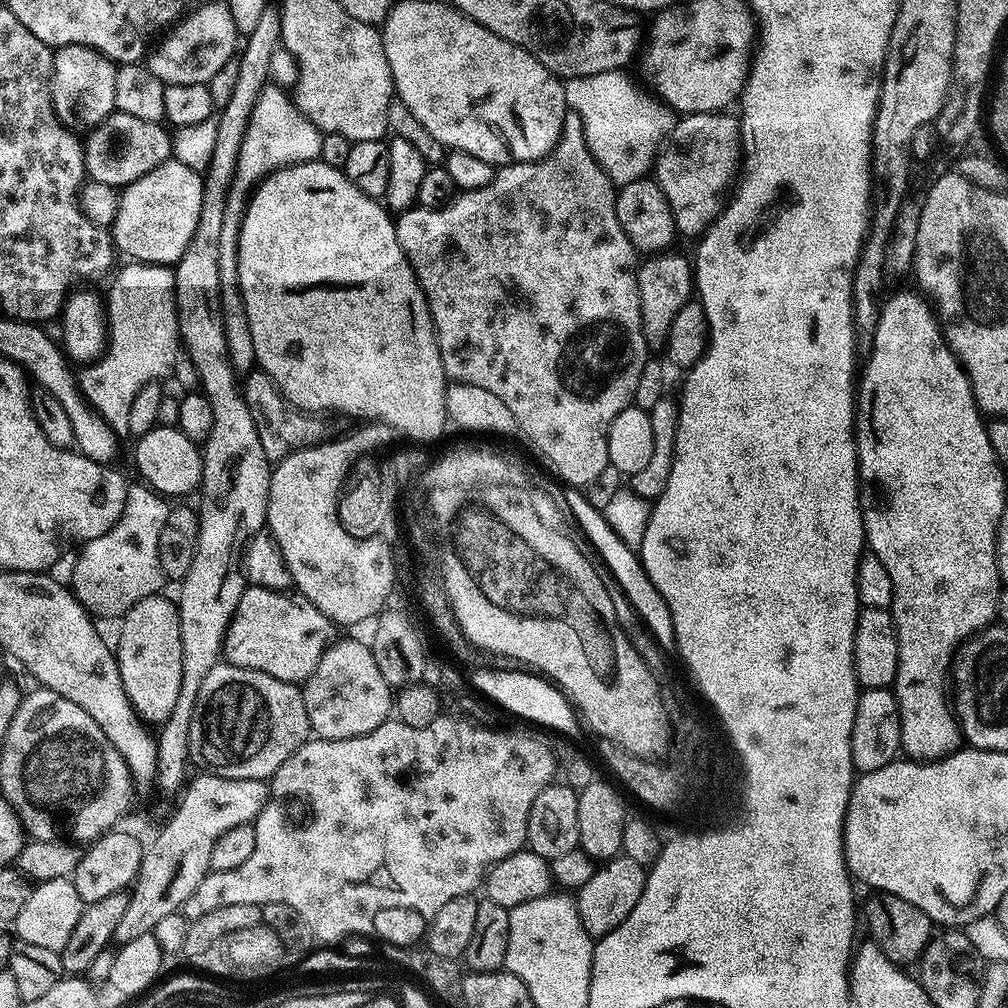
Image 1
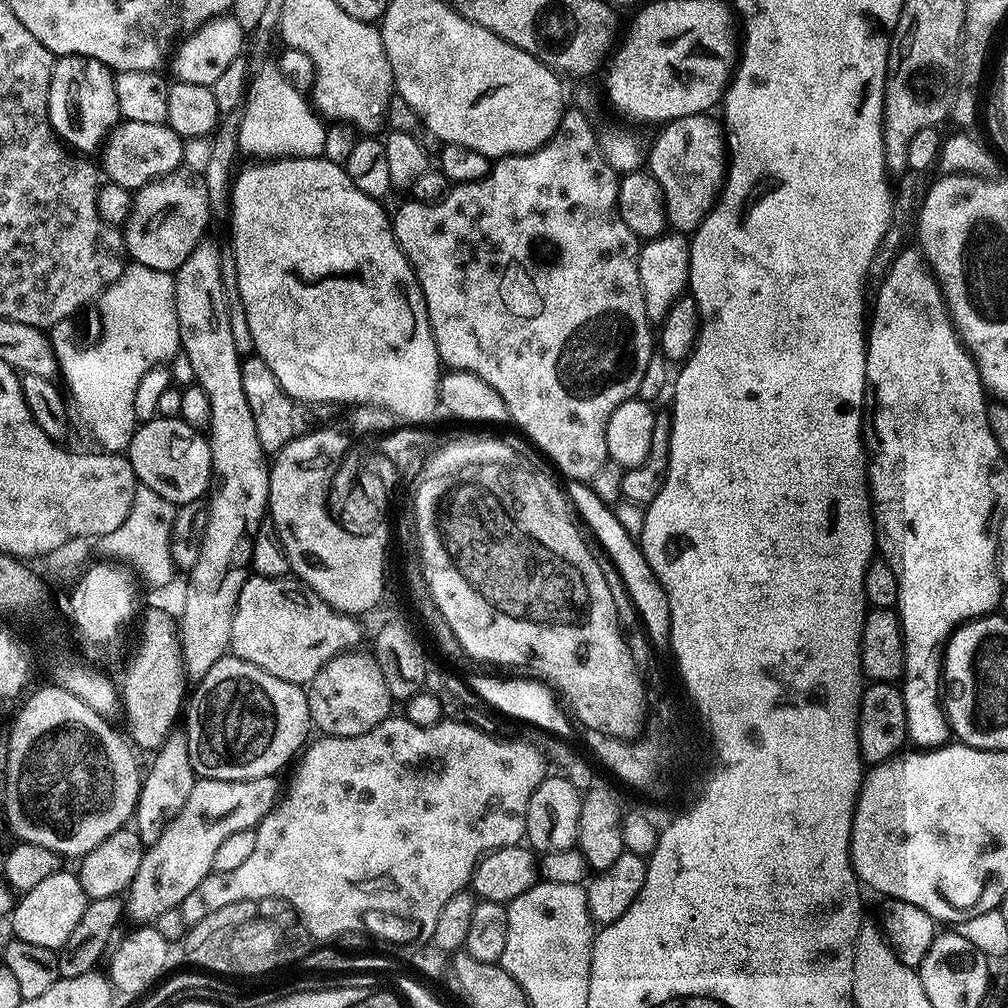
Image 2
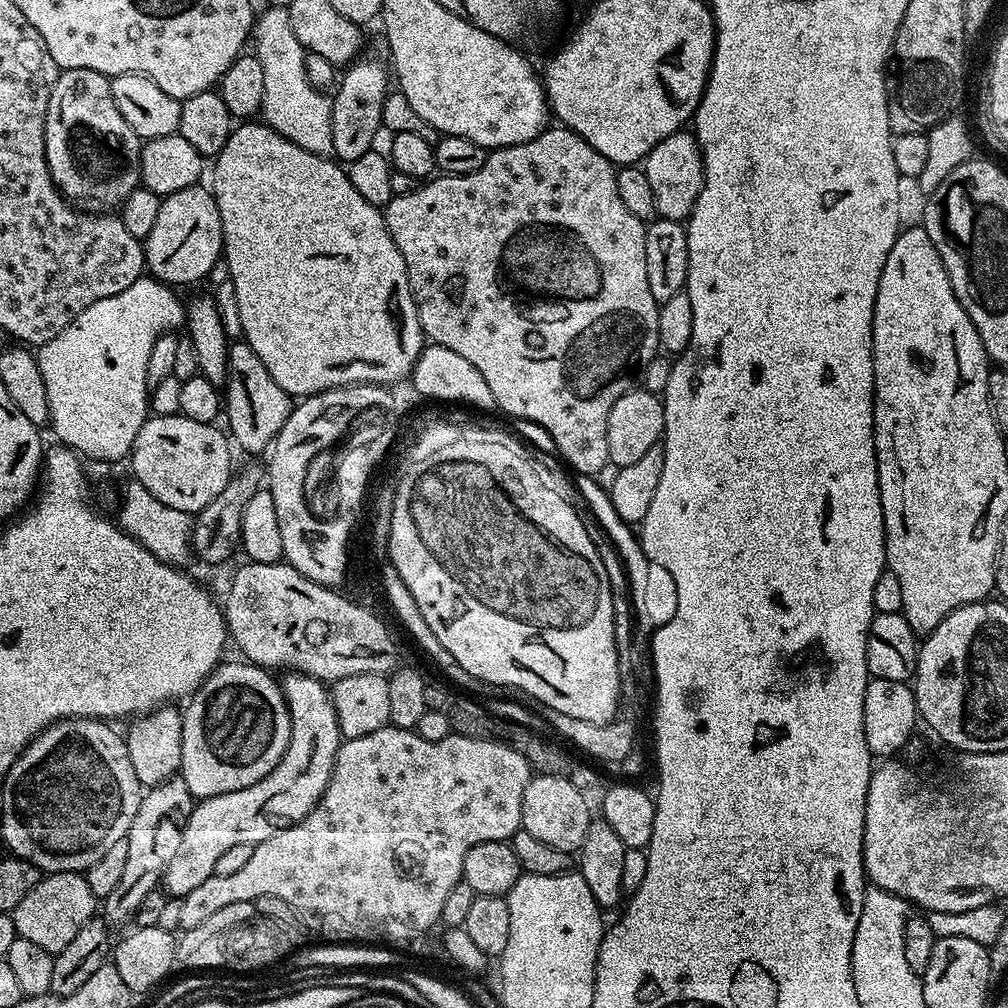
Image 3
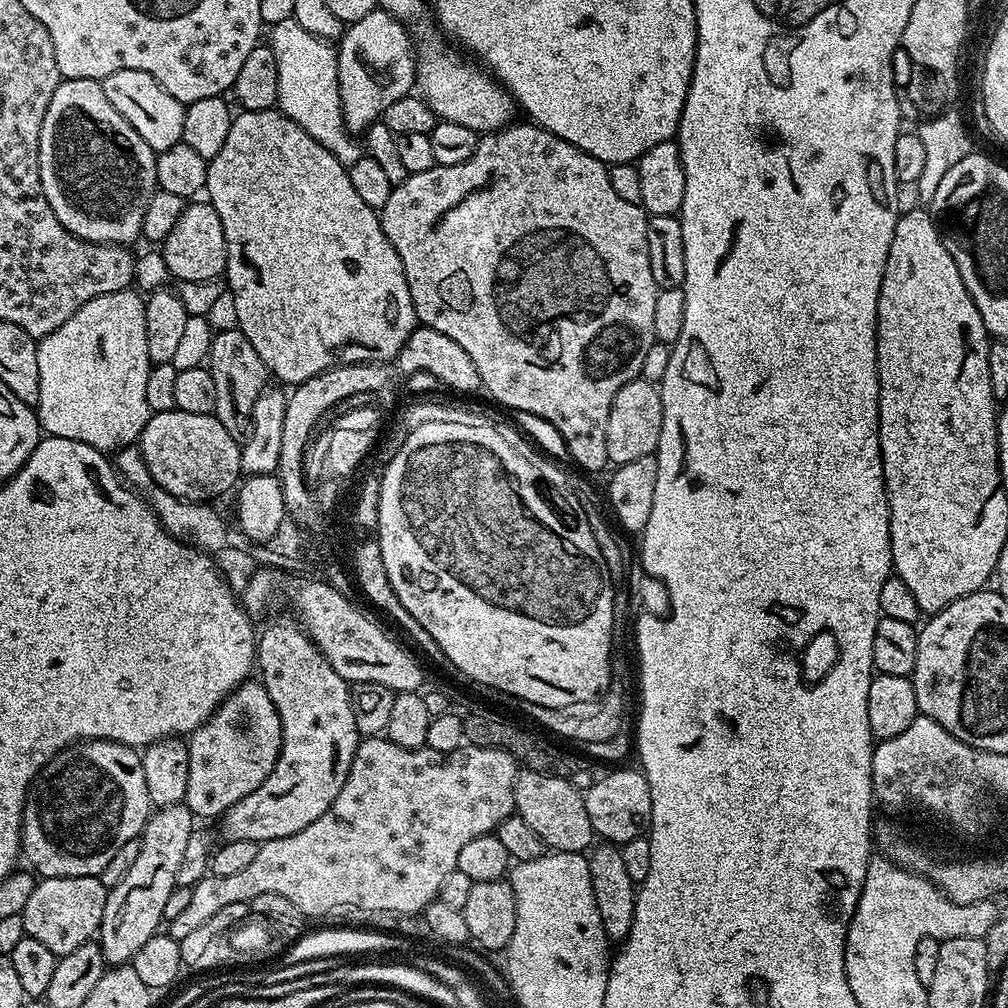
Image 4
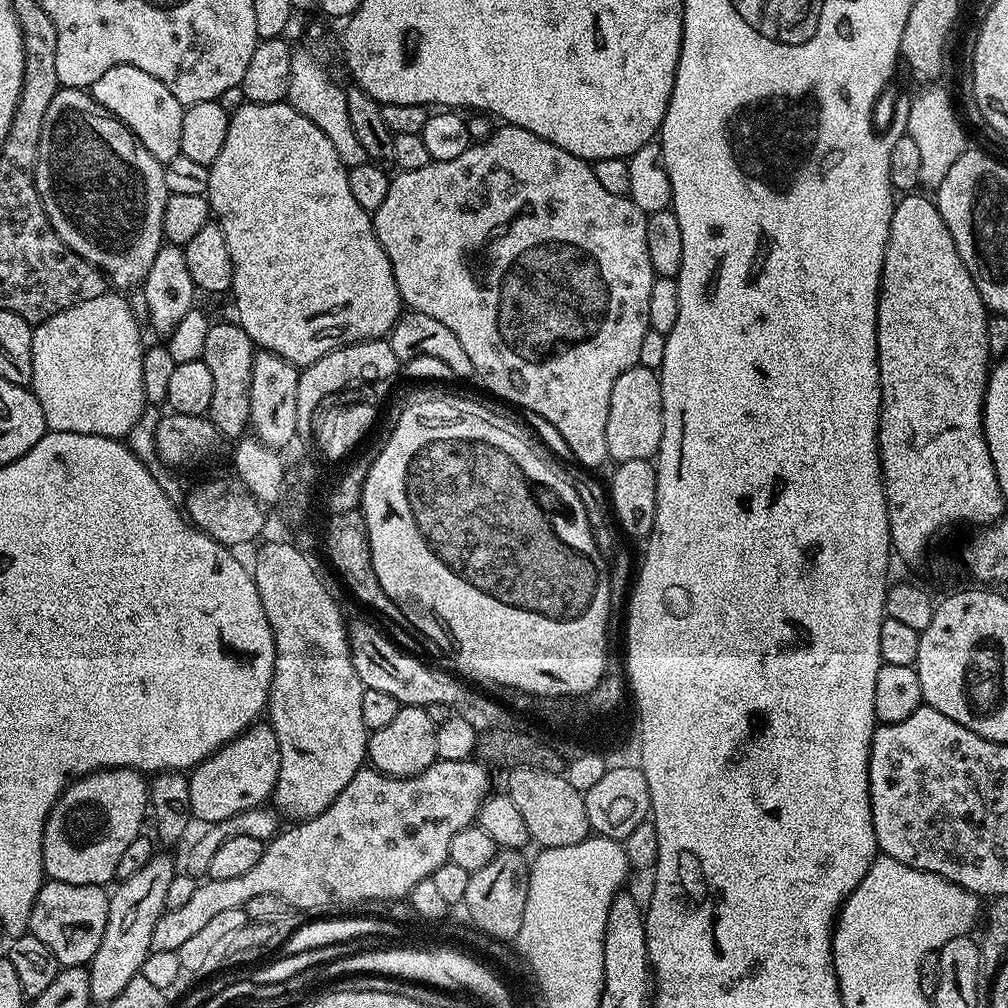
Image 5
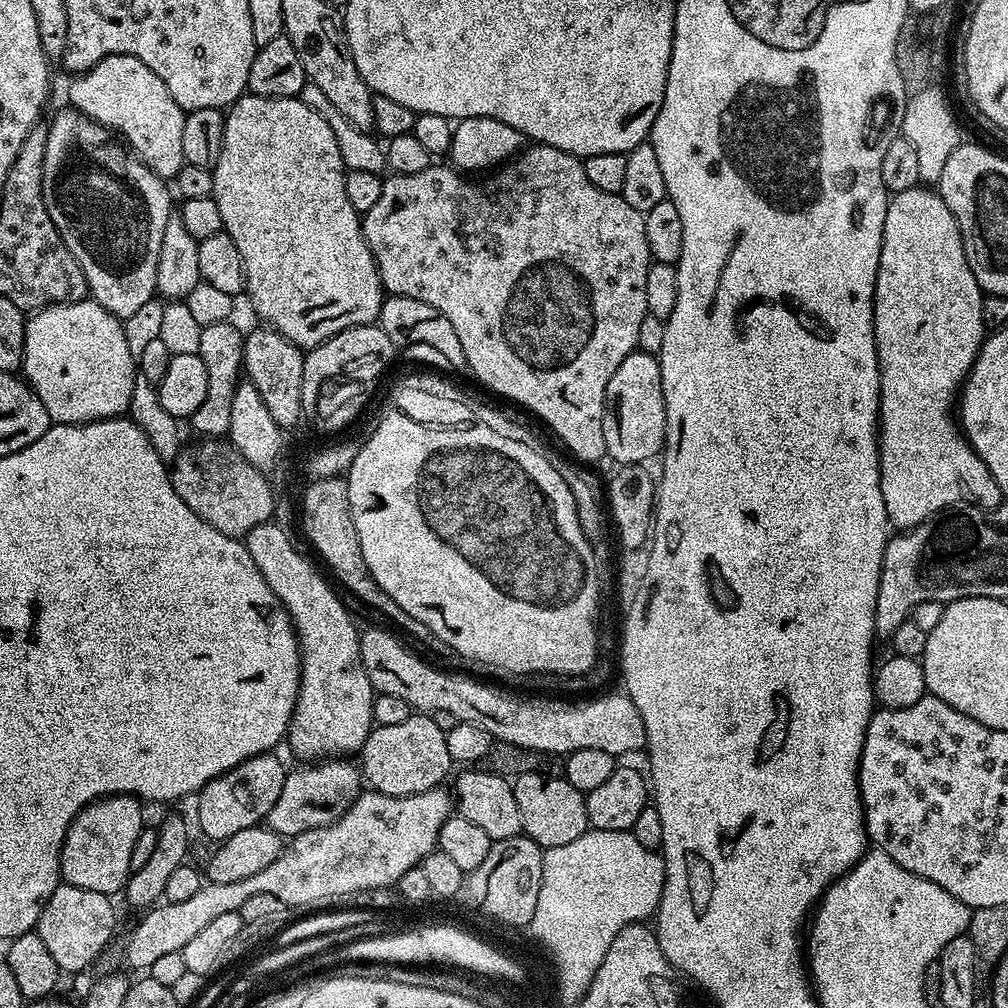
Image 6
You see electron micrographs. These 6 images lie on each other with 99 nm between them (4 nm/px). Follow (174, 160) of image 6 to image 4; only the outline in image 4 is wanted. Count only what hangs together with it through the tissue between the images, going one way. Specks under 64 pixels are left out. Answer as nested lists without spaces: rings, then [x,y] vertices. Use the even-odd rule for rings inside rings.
[[[118,70],[110,74],[102,81],[106,90],[106,98],[110,98],[110,106],[142,134],[142,142],[150,146],[152,151],[159,154],[170,150],[170,146],[181,143],[184,135],[182,134],[182,122],[186,122],[184,113],[186,105],[178,102],[174,94],[166,94],[162,86],[150,74],[142,70]]]

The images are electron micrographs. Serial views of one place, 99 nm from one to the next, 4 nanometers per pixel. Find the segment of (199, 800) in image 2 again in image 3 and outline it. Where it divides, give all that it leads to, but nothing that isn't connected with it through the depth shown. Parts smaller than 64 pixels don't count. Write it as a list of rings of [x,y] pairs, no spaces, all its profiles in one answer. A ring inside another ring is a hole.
[[[289,671],[285,676],[288,677],[283,677],[282,687],[290,710],[292,733],[284,756],[276,763],[274,770],[270,770],[270,774],[266,774],[266,778],[254,782],[254,786],[246,786],[242,790],[234,790],[226,794],[214,794],[210,798],[199,801],[193,807],[190,818],[182,830],[182,842],[178,842],[178,854],[174,854],[174,858],[170,858],[170,866],[166,866],[164,871],[162,888],[163,891],[168,891],[169,897],[183,898],[201,882],[206,882],[206,878],[214,875],[218,866],[218,858],[222,858],[222,854],[226,854],[226,850],[231,850],[234,846],[261,844],[266,838],[270,838],[283,828],[289,828],[292,824],[302,822],[302,818],[306,818],[306,814],[310,814],[316,803],[323,798],[342,743],[338,714],[334,710],[332,694],[325,681],[308,676],[305,672]]]

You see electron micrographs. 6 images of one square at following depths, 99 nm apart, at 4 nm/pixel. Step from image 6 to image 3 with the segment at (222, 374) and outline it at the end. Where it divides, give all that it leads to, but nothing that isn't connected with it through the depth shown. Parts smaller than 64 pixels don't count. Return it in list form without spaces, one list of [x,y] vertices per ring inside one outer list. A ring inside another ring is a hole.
[[[236,342],[231,345],[228,349],[228,379],[226,381],[226,420],[228,416],[228,424],[227,427],[230,429],[232,427],[231,435],[234,437],[236,435],[235,443],[238,445],[240,443],[240,448],[244,452],[264,452],[267,453],[269,449],[271,449],[275,439],[276,435],[280,433],[282,430],[282,426],[286,426],[286,420],[290,418],[290,414],[292,413],[293,407],[294,407],[294,400],[293,397],[288,395],[288,392],[286,390],[282,390],[282,386],[278,386],[278,382],[274,382],[274,378],[270,378],[270,370],[266,370],[266,366],[262,366],[262,358],[258,358],[258,354],[254,354],[254,350],[248,345],[243,342]]]

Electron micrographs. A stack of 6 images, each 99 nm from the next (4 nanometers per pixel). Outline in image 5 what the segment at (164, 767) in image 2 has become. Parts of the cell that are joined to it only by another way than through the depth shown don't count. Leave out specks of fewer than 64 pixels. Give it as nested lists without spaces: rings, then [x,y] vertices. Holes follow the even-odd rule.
[[[154,854],[150,862],[146,862],[146,866],[138,870],[138,874],[134,874],[134,878],[121,880],[111,889],[102,943],[98,945],[92,963],[87,965],[93,1005],[106,1006],[114,998],[118,998],[122,990],[126,990],[130,978],[140,975],[140,968],[152,951],[154,926],[166,911],[166,889],[177,875],[178,868],[170,857]]]

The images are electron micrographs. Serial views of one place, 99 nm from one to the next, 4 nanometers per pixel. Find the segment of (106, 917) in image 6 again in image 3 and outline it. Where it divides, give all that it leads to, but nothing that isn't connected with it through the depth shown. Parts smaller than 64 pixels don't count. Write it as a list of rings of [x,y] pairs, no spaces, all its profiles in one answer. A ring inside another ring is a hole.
[[[54,872],[40,879],[34,890],[30,890],[30,894],[18,902],[10,915],[17,936],[55,954],[70,946],[74,934],[78,934],[78,930],[82,930],[82,926],[86,926],[86,922],[93,919],[97,912],[98,898],[88,885],[87,875],[79,872]]]

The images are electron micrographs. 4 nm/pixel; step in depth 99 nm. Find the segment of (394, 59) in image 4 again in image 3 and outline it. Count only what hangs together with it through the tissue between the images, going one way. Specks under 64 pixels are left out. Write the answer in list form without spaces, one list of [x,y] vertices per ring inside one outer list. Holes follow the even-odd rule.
[[[366,56],[343,69],[344,77],[336,88],[336,96],[331,97],[334,156],[340,162],[357,160],[361,152],[369,151],[373,147],[372,139],[375,138],[376,131],[381,131],[382,128],[380,119],[384,97],[390,91],[390,72],[385,61],[383,64],[372,56]]]

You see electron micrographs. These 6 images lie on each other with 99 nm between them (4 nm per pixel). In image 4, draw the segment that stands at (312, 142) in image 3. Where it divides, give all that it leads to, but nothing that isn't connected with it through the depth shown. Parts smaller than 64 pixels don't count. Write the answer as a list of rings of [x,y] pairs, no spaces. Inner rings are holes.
[[[293,19],[271,25],[270,32],[272,32],[270,47],[274,54],[274,62],[278,62],[276,103],[279,111],[283,112],[286,118],[298,122],[298,126],[302,126],[302,130],[306,130],[306,134],[310,134],[310,138],[314,138],[314,142],[326,146],[326,150],[330,150],[330,154],[334,154],[334,158],[338,158],[338,162],[342,162],[345,168],[354,166],[354,162],[358,162],[358,158],[362,154],[362,144],[353,133],[348,131],[342,114],[342,98],[338,90],[337,49],[333,45],[331,48],[328,45],[331,43],[325,37],[310,34],[310,30],[298,26],[298,22]]]

